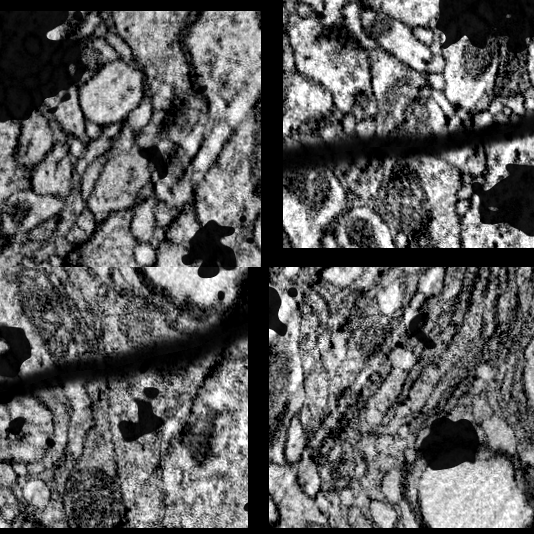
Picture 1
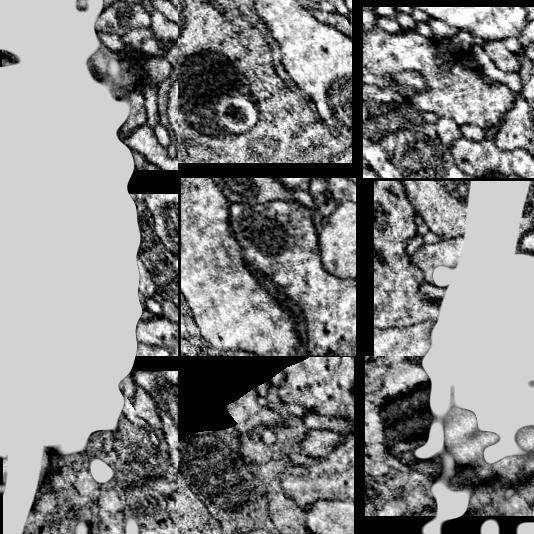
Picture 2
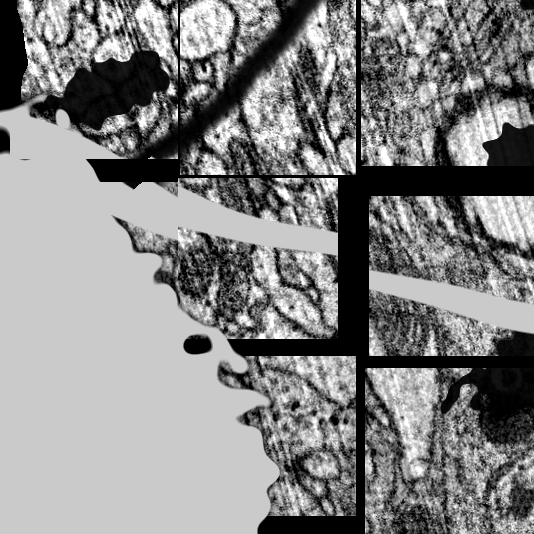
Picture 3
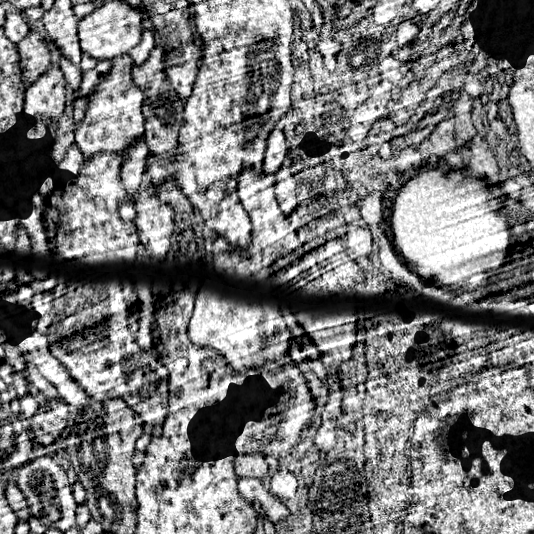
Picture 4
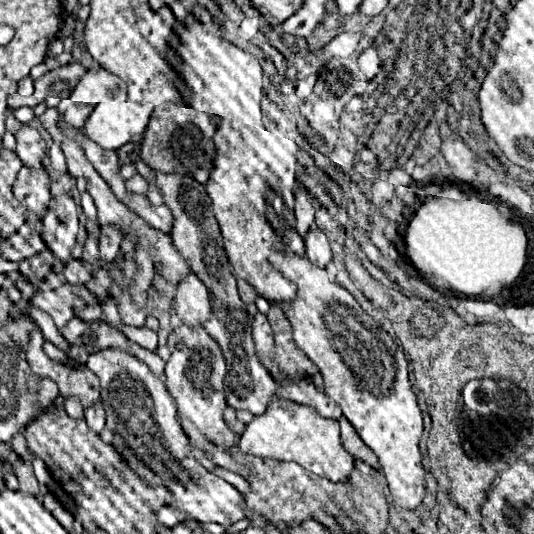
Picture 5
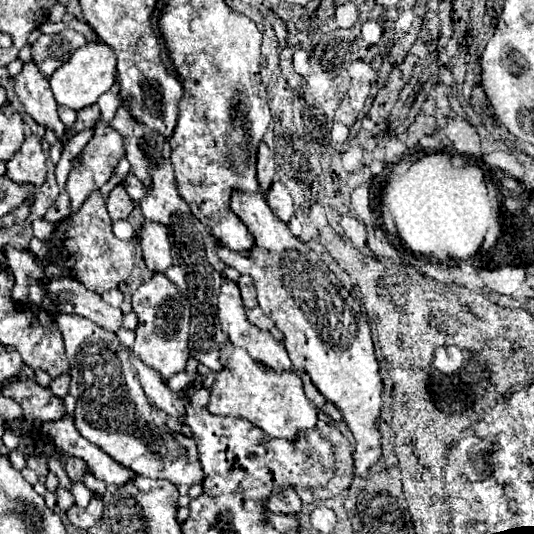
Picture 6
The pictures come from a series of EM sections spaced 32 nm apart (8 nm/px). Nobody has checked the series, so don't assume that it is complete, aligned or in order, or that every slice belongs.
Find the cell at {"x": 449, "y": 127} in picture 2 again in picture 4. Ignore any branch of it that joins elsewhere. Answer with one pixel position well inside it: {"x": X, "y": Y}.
{"x": 43, "y": 301}

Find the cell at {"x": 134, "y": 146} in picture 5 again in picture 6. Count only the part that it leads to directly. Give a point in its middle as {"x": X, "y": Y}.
{"x": 88, "y": 116}

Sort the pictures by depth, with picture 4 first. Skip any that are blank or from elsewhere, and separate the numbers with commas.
4, 1, 6, 3, 2, 5

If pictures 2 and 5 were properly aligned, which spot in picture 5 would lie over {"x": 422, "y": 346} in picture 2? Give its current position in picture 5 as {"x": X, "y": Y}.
{"x": 266, "y": 433}

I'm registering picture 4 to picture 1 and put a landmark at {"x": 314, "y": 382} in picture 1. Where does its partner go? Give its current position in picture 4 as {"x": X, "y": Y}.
{"x": 301, "y": 90}

